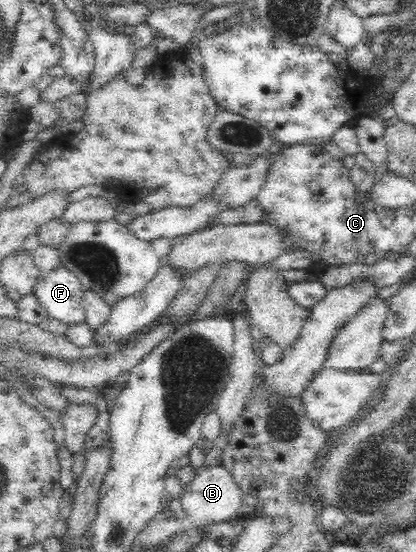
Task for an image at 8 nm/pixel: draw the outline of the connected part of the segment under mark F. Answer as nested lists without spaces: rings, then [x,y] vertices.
[[[60,265],[45,277],[37,276],[33,294],[50,318],[78,326],[88,324],[82,302],[83,289],[78,277]]]

